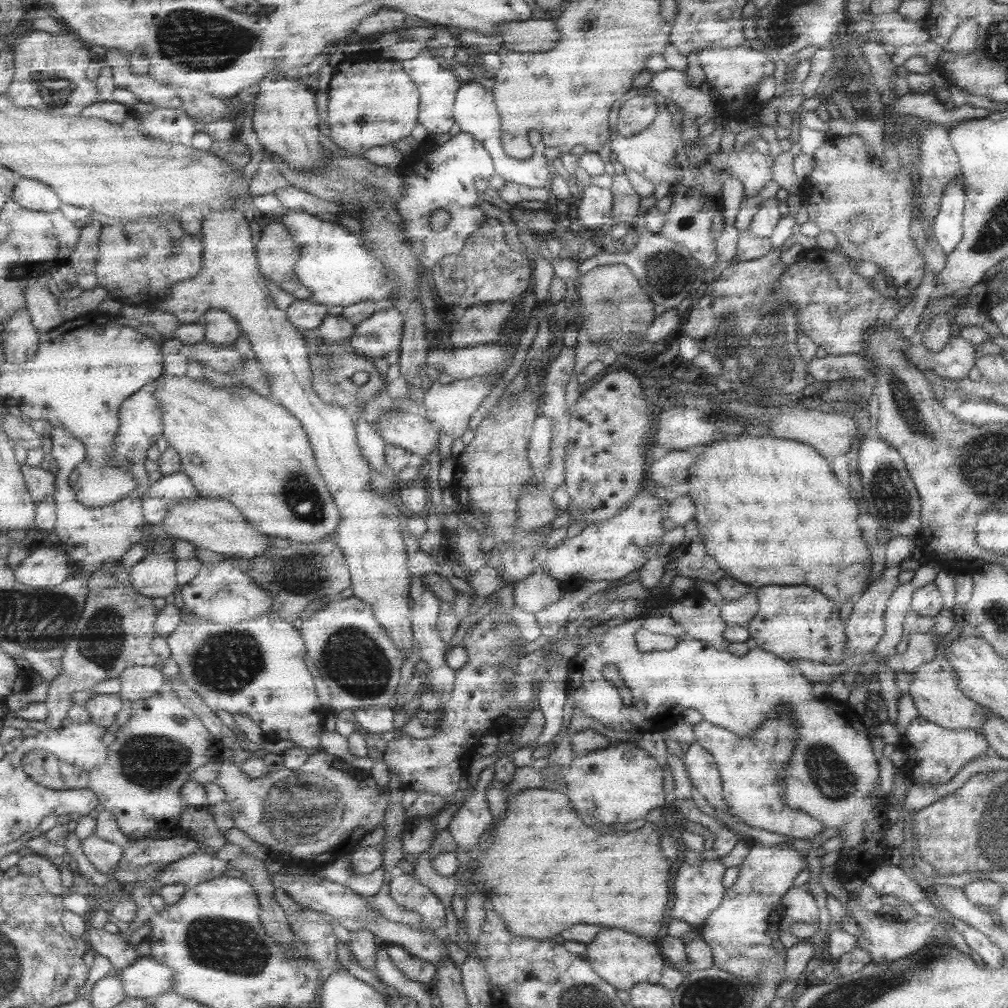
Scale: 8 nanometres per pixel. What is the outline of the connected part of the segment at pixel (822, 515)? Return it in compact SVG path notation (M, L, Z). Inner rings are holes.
M743 434L734 438L718 440L714 444L706 445L704 448L696 450L697 461L692 465L689 471L690 478L690 498L696 504L696 518L698 520L697 528L703 536L708 554L714 558L718 566L733 579L739 580L742 584L747 584L756 588L762 588L774 584L804 584L820 590L824 596L828 597L836 606L840 607L846 602L857 600L871 580L871 568L873 561L871 560L871 552L869 546L862 544L862 534L860 528L856 524L858 518L858 504L850 498L850 492L840 486L839 480L832 474L830 470L829 460L824 459L814 448L800 441L780 439L770 434L764 436L750 436Z

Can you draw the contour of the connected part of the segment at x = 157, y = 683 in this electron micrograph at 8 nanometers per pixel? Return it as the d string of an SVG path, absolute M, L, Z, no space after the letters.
M136 666L128 668L119 678L122 680L122 692L119 696L123 697L124 710L126 710L126 712L120 712L120 720L116 720L120 730L130 722L133 705L136 702L150 700L163 689L166 684L166 674L164 669L158 667Z

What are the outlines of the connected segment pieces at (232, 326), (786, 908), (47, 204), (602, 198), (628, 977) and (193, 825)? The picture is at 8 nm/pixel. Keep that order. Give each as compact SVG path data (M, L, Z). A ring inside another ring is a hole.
M224 310L210 312L206 318L206 343L234 348L234 344L242 336L243 328L236 317Z
M808 885L788 889L781 900L783 915L790 916L794 922L816 923L820 918L820 911Z
M24 178L15 188L15 199L20 206L38 212L54 212L60 210L63 201L51 185Z
M590 185L582 194L578 204L578 222L590 230L598 230L604 224L612 224L613 195L611 190Z
M618 928L602 930L590 944L587 944L585 953L592 970L617 991L629 991L635 984L642 982L658 985L667 965L661 950L654 945L654 941L648 941Z
M207 806L192 807L183 812L181 826L204 846L213 847L219 851L227 842L225 834L220 830L215 816Z

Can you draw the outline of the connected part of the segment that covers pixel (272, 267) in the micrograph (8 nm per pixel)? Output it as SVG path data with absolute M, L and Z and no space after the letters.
M282 223L267 226L258 239L259 263L264 276L290 292L297 300L309 300L314 297L314 291L300 280L295 269L303 255L301 252L303 249L300 248L300 244L296 244L292 232Z

